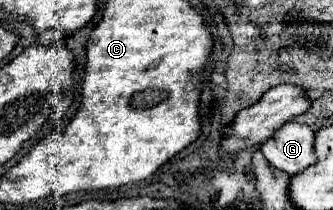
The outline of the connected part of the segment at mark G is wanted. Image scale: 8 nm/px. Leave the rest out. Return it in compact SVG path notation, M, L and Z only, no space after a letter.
M289 120L259 150L275 168L297 174L315 162L313 138L315 134L307 124Z

